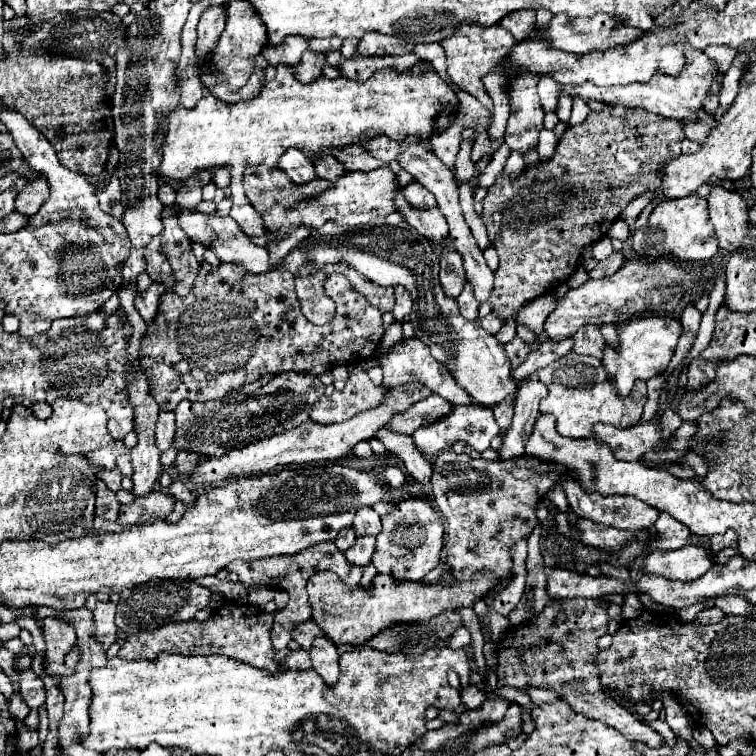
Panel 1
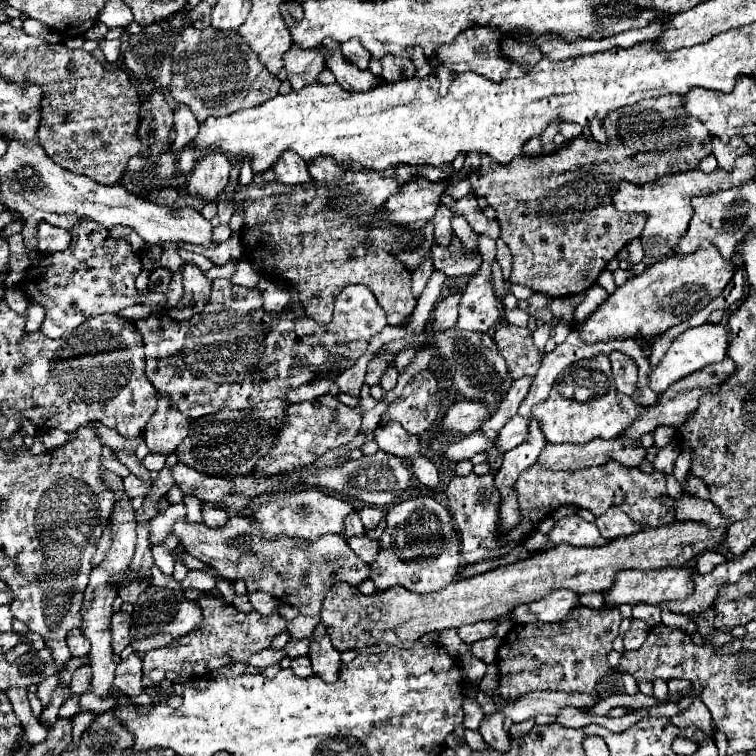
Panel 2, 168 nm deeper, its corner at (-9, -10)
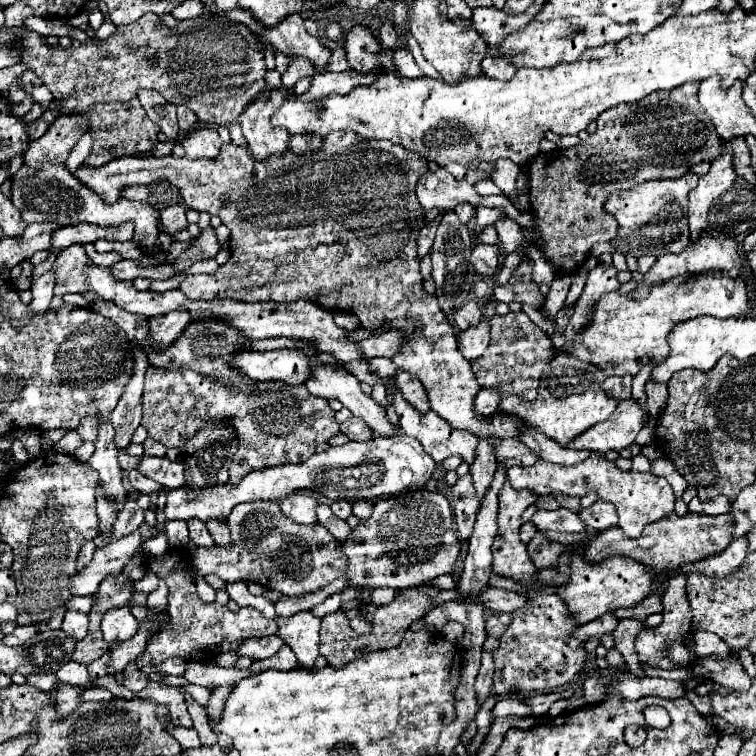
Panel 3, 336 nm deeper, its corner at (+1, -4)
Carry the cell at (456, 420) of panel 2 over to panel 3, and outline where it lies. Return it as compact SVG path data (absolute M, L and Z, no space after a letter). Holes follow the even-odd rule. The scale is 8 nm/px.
M481 388L475 396L475 404L473 404L473 410L481 416L489 416L489 414L495 414L499 410L499 392L497 390L485 390Z

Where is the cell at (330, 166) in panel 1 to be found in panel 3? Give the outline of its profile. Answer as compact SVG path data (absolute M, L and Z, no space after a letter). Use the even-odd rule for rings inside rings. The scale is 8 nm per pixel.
M291 136L289 138L289 150L295 154L307 154L321 148L321 140L317 136Z

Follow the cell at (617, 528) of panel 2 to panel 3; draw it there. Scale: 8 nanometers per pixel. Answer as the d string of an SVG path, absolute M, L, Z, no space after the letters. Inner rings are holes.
M595 502L593 506L579 512L579 518L585 522L585 526L595 528L597 532L617 526L617 512L613 510L613 504L609 502Z

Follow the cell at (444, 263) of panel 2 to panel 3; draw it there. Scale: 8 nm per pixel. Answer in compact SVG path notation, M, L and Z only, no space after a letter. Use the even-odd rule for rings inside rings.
M483 242L475 244L475 248L471 252L471 266L475 268L477 274L493 276L495 270L499 268L499 248L487 246Z

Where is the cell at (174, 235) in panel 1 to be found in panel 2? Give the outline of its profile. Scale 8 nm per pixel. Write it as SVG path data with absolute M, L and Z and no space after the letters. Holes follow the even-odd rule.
M187 264L183 266L183 288L185 294L181 302L175 308L169 308L169 316L179 322L191 320L195 314L203 312L205 304L209 302L211 280L205 278L205 274L197 266Z

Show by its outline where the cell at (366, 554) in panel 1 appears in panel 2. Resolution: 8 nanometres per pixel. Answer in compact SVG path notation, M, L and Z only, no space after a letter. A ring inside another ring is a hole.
M361 536L361 538L347 538L347 544L349 548L363 560L363 562L373 562L377 552L379 552L379 542L377 540L371 540L367 536Z

